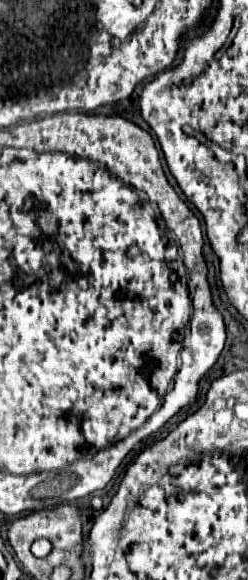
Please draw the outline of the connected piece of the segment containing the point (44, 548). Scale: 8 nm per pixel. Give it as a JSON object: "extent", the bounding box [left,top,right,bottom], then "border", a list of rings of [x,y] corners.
{"extent":[32,539,52,557],"border":[[[36,539],[34,543],[32,543],[32,553],[36,555],[36,557],[46,557],[50,551],[52,551],[52,547],[50,547],[52,543],[48,541],[48,539]]]}

